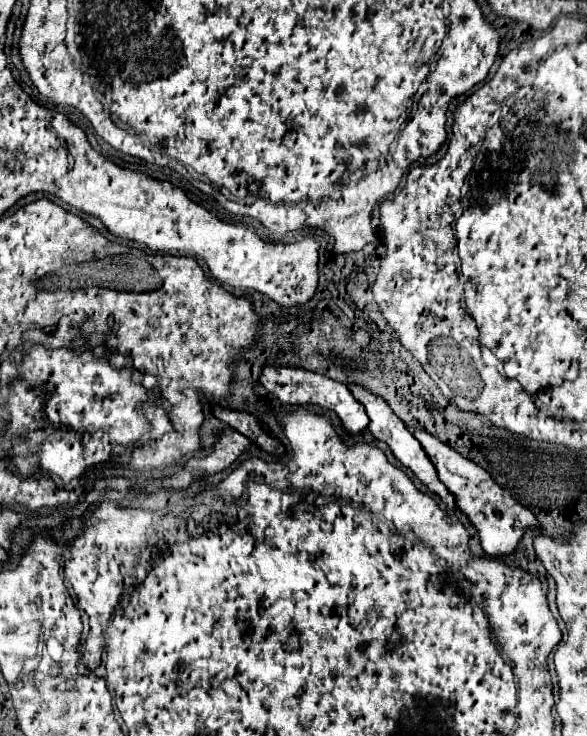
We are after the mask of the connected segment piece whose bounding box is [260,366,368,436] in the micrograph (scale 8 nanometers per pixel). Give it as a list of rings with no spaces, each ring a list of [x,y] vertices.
[[[266,366],[264,372],[262,372],[260,382],[264,384],[264,388],[272,396],[276,396],[286,406],[314,404],[314,406],[320,406],[324,410],[334,412],[340,418],[342,428],[350,436],[364,434],[368,430],[368,416],[366,416],[364,406],[352,396],[348,386],[344,386],[340,382],[332,382],[330,378],[324,378],[320,374],[314,374],[314,372],[308,372],[308,370],[302,370],[302,368],[280,368],[280,366]]]

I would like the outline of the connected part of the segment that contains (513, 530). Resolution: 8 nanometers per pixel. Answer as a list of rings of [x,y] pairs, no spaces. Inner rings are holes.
[[[412,430],[412,434],[418,438],[418,442],[422,444],[422,448],[426,450],[426,454],[430,456],[432,464],[438,470],[440,480],[446,484],[446,488],[456,494],[456,506],[470,518],[470,522],[474,524],[474,528],[478,530],[482,548],[488,556],[500,558],[500,556],[510,556],[516,552],[520,540],[526,534],[526,528],[532,530],[540,530],[540,522],[538,518],[520,502],[516,502],[506,490],[502,490],[492,478],[490,474],[480,468],[478,464],[474,464],[472,460],[460,456],[458,452],[454,452],[448,444],[440,442],[438,438],[420,432],[420,430]]]

